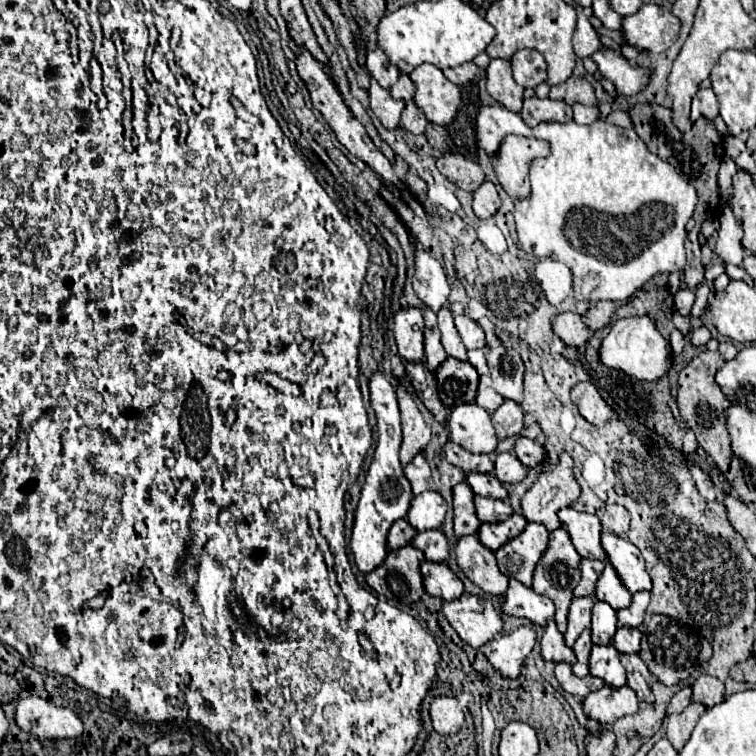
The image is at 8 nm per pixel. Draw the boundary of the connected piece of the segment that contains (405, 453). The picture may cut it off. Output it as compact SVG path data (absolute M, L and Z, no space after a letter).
M404 387L396 389L398 405L400 405L400 417L402 417L402 447L400 447L400 461L402 465L410 463L410 459L420 453L426 443L430 441L430 429L426 427L414 399L406 393Z

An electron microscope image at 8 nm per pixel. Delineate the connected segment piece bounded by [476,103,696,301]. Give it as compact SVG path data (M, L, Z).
M496 103L496 105L482 105L476 117L476 137L478 137L478 145L488 153L494 155L500 147L500 141L504 135L514 133L514 135L524 135L524 137L536 137L536 139L544 139L550 143L552 153L546 159L536 159L530 165L530 183L532 183L532 193L528 199L524 201L516 201L516 211L514 211L514 219L516 219L516 231L518 231L518 239L522 249L528 255L536 255L536 257L552 257L558 259L562 263L566 263L570 267L570 271L574 273L574 297L576 299L586 299L586 301L626 301L628 297L632 297L650 277L654 277L656 273L672 273L672 271L680 271L680 267L686 265L686 249L684 249L684 241L686 241L686 223L694 213L696 207L696 189L676 173L676 169L660 159L656 153L652 153L646 143L636 137L634 129L624 129L618 125L610 125L604 121L594 121L590 125L578 125L576 121L568 121L568 123L558 123L558 121L548 121L548 123L540 123L538 127L528 127L524 125L522 117L510 109L506 109L504 105Z

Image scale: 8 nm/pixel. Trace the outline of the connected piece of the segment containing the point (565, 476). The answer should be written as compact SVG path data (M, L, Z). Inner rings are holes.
M560 453L560 461L550 471L540 471L534 485L522 497L520 515L526 521L542 523L548 531L562 527L558 511L568 507L580 495L580 485L572 475L572 457Z

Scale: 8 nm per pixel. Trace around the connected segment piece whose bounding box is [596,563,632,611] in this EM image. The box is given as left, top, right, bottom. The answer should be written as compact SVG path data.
M606 563L602 575L596 581L596 599L606 601L616 611L630 605L632 595L626 591L626 587L622 587L622 583L620 583L618 575L614 575L614 567L610 567L610 563Z

